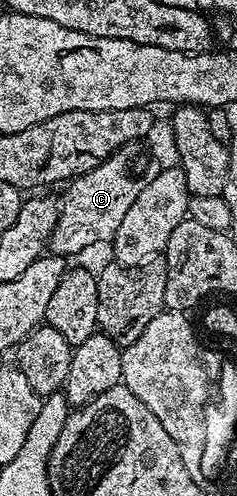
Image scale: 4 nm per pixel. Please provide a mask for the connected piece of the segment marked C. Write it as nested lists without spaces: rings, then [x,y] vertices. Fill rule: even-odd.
[[[145,141],[124,144],[104,164],[92,172],[81,174],[65,187],[66,199],[61,199],[58,223],[50,237],[49,249],[59,256],[71,256],[94,246],[97,242],[109,243],[116,228],[120,228],[128,208],[140,196],[142,187],[151,177],[150,150]]]

